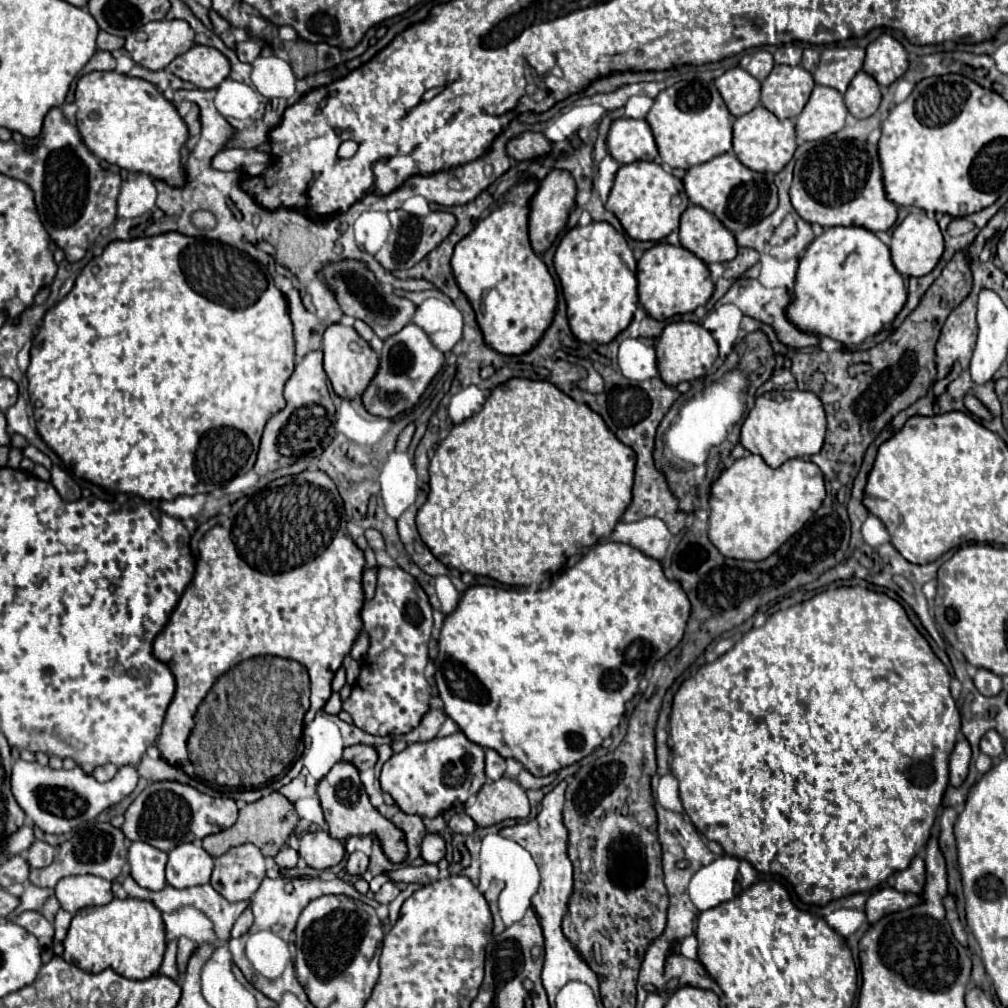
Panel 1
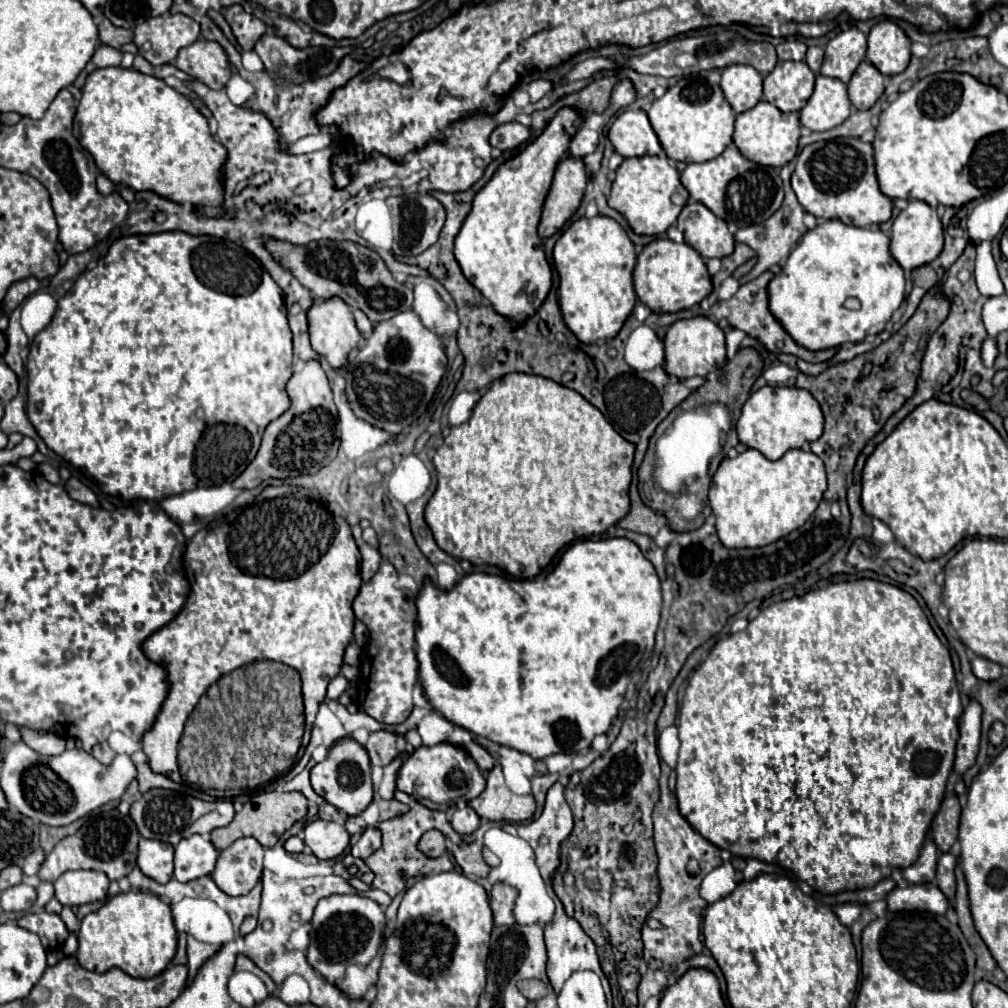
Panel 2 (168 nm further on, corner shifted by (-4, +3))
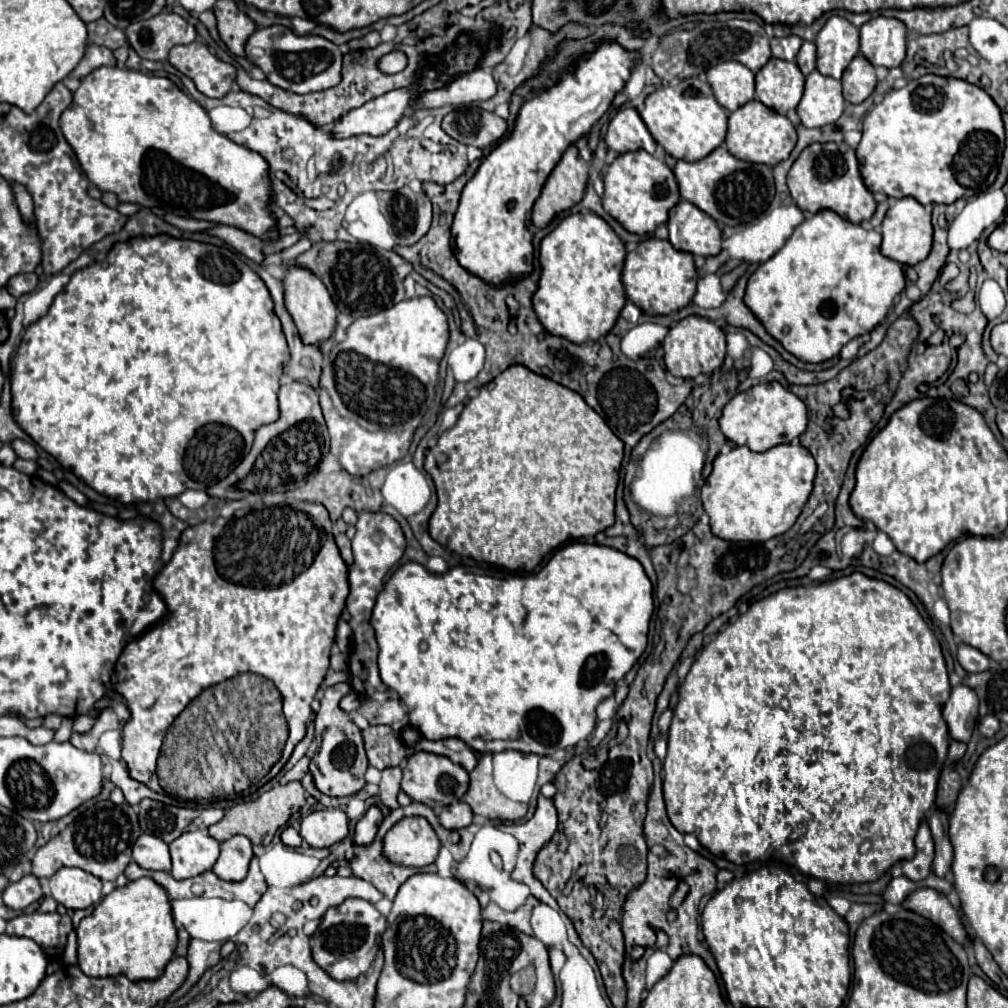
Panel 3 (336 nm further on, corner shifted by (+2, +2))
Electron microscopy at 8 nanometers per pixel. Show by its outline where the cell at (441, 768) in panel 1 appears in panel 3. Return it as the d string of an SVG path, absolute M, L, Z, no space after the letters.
M424 751L412 753L404 767L402 791L410 795L412 801L418 801L424 805L432 805L432 803L450 805L454 799L462 799L462 795L468 791L468 773L442 755L424 753Z

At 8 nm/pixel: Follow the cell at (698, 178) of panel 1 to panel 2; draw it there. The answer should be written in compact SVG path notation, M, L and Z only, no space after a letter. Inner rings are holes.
M732 144L728 146L718 158L702 162L702 164L688 164L680 176L684 188L688 190L690 198L708 206L718 218L722 218L732 234L738 228L762 224L766 222L782 204L784 192L780 182L780 168L758 166L744 158L740 150ZM728 186L730 186L730 208L728 208Z

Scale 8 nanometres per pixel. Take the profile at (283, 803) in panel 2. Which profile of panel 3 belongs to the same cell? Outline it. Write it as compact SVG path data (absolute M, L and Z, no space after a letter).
M290 781L286 785L276 785L270 791L262 793L258 799L254 801L246 801L246 803L238 803L234 807L230 807L224 815L222 821L214 823L208 831L216 841L226 841L238 833L246 835L254 845L268 845L274 837L274 833L286 825L286 821L290 819L290 815L294 811L298 811L304 805L304 787L298 781Z

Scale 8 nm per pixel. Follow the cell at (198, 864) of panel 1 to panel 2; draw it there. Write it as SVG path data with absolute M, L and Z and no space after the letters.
M194 834L180 840L174 852L174 878L178 882L190 882L214 872L218 850L206 836Z

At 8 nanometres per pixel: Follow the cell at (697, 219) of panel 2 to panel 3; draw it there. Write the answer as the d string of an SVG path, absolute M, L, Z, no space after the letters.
M680 201L670 209L668 229L670 243L678 251L710 257L722 249L722 233L716 221L688 201Z

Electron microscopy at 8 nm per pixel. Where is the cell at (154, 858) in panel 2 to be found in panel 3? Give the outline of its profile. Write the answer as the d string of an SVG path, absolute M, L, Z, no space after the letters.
M140 835L138 841L134 843L132 849L132 857L134 861L144 867L144 869L156 869L156 871L170 871L170 853L168 853L168 845L154 837L154 835Z

